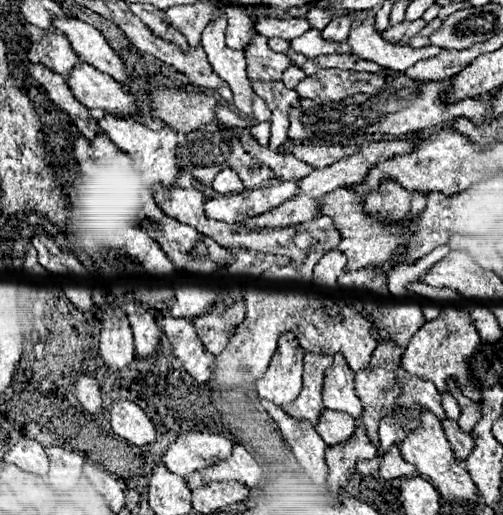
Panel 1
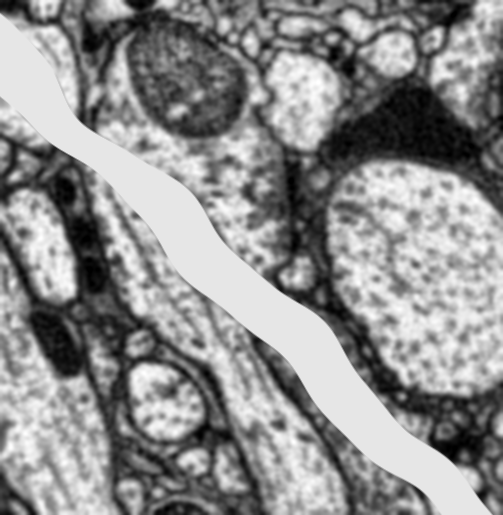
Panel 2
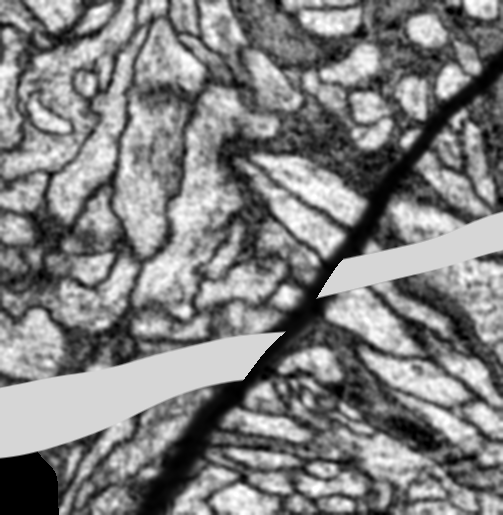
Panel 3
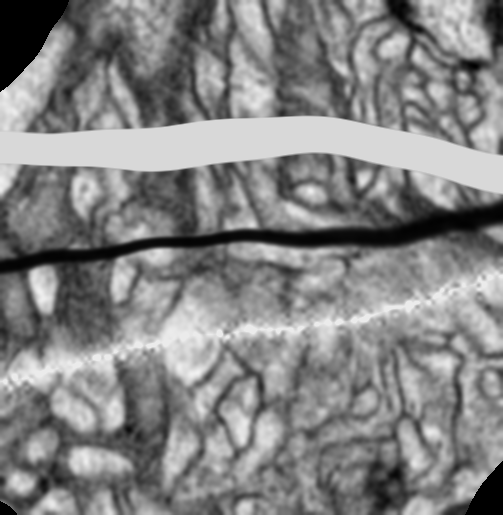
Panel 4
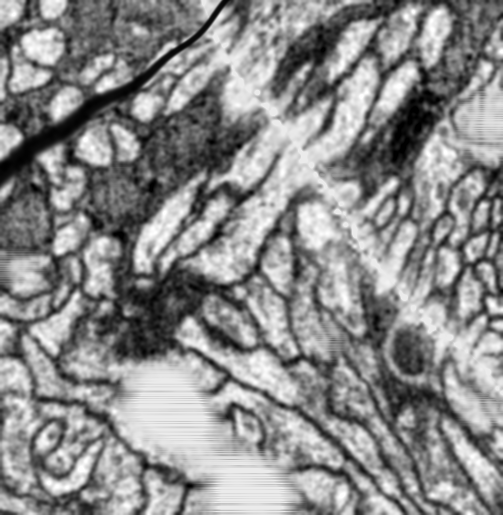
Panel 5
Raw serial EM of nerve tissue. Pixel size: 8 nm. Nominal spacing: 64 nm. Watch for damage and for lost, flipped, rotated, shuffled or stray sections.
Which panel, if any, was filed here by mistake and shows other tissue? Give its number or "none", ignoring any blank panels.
2

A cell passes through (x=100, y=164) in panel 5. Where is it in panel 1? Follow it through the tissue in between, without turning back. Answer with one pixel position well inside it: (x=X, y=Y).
(x=192, y=353)

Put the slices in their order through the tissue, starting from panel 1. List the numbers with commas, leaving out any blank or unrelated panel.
1, 4, 3, 5

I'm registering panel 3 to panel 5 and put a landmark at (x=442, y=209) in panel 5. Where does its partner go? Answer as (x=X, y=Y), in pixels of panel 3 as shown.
(x=342, y=466)

